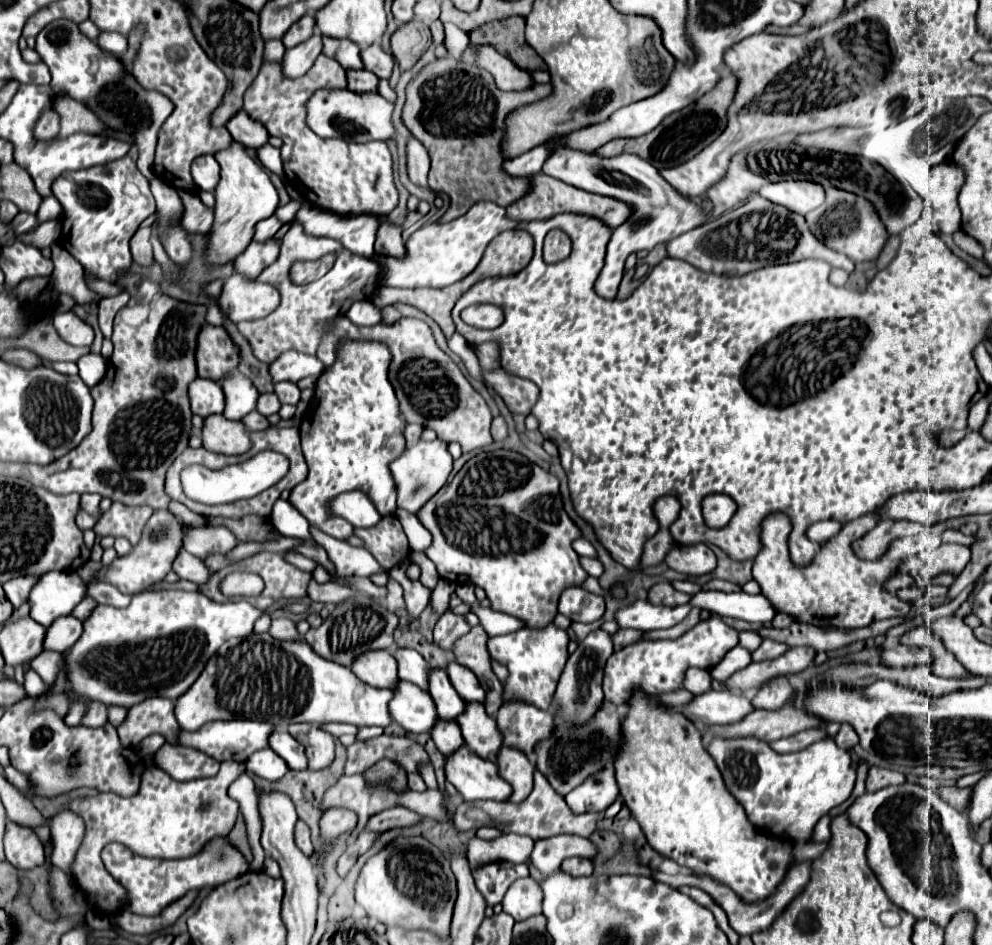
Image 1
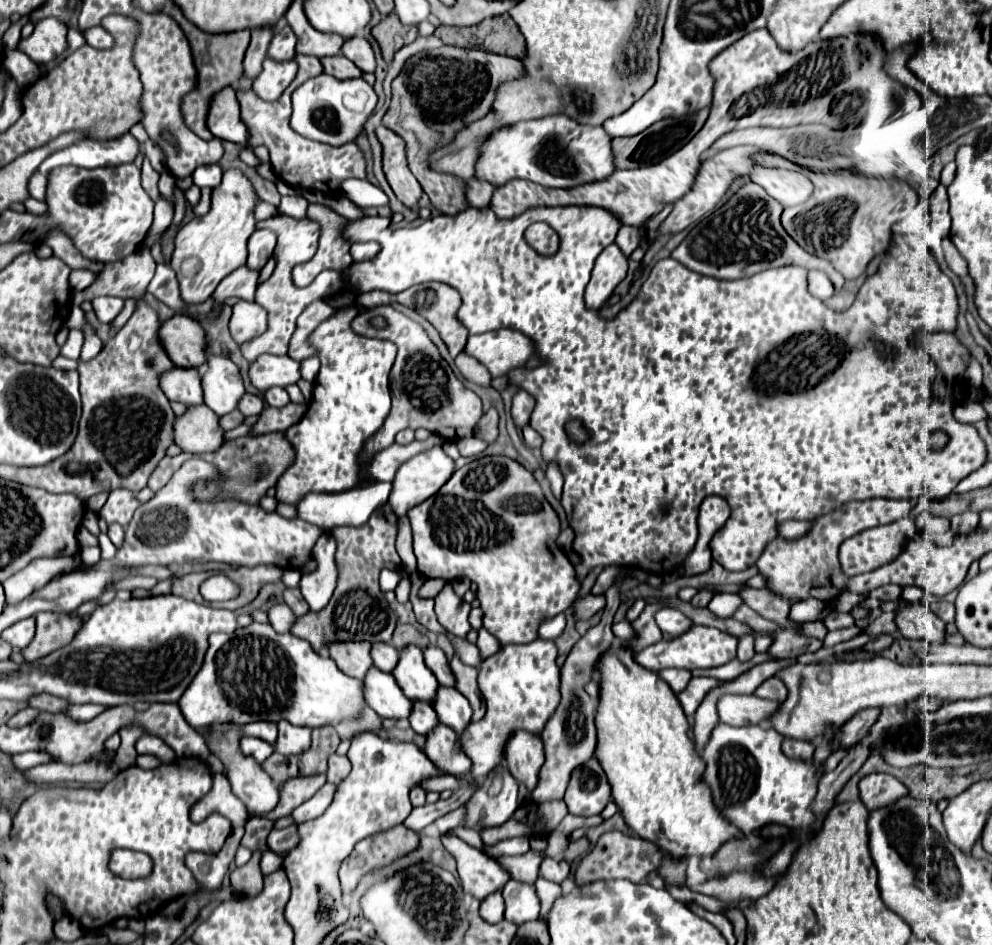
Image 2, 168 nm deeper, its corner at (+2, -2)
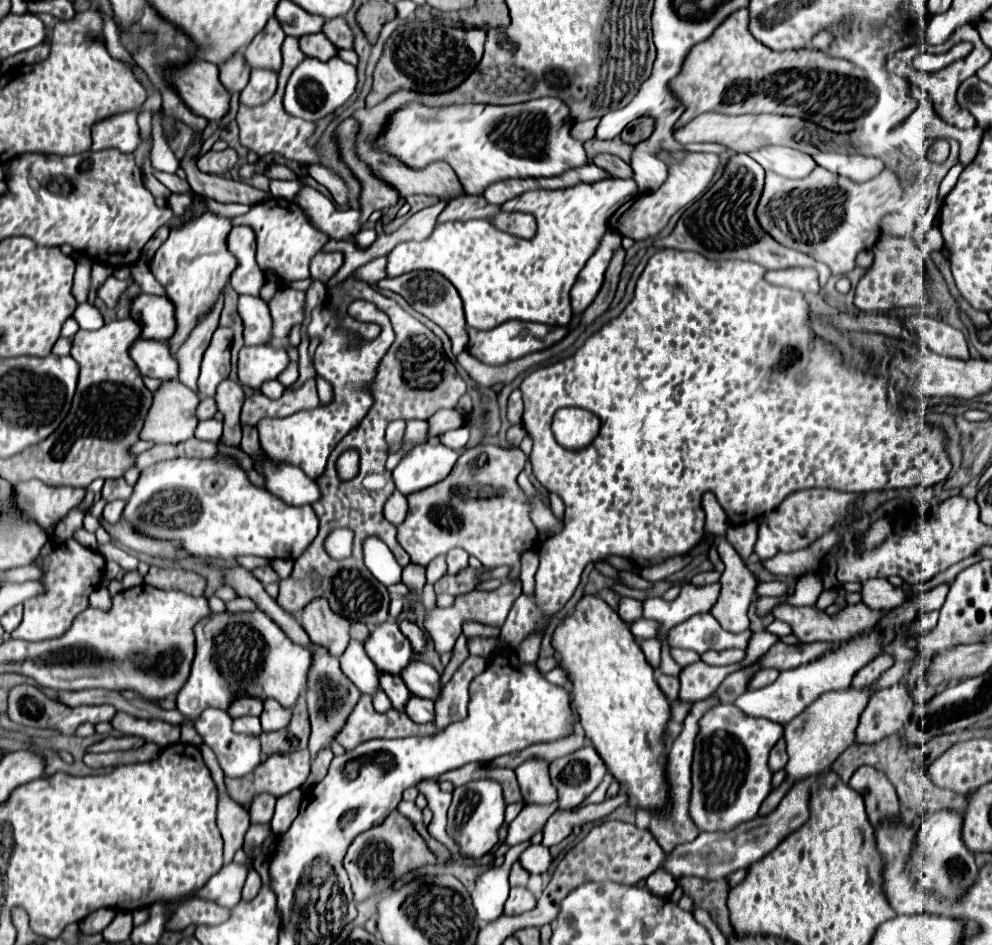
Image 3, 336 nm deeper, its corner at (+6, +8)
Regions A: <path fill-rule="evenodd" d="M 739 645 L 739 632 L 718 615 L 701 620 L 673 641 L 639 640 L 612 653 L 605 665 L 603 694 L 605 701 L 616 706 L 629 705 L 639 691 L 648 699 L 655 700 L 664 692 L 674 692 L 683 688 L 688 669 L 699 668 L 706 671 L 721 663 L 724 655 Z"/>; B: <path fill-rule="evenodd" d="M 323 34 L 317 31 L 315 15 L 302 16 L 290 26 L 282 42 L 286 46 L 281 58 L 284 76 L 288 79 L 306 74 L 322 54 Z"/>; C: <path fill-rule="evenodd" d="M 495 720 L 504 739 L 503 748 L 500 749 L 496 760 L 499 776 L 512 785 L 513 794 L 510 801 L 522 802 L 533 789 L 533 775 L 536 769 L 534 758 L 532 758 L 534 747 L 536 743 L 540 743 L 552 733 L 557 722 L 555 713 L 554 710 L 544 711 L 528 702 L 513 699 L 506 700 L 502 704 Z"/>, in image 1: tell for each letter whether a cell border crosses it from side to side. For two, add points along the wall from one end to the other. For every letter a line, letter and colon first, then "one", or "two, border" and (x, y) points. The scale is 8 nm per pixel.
A: one
B: two, border (316, 29), (305, 40), (287, 49)
C: two, border (503, 746), (512, 745), (531, 756)

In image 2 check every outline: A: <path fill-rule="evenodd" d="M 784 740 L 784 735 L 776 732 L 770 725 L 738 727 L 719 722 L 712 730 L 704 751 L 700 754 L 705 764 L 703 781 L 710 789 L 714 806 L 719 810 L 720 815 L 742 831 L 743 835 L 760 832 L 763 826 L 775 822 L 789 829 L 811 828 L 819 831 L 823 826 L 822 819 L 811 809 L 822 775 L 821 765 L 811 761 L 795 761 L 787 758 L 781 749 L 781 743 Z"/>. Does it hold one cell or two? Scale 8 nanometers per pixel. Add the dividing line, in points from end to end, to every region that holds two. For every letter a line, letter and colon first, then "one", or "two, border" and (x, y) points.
A: one

